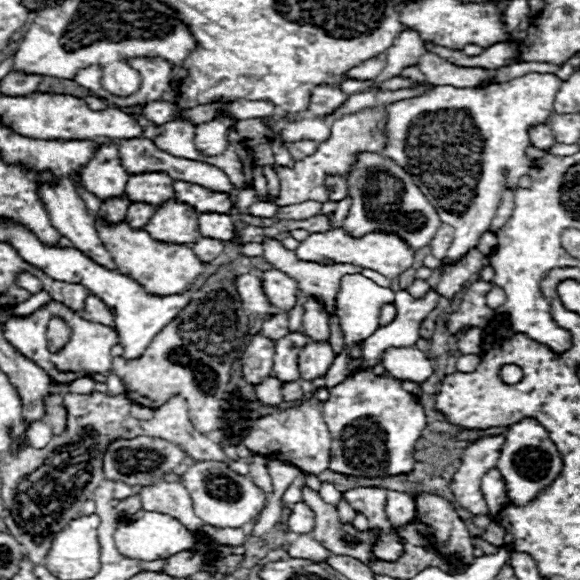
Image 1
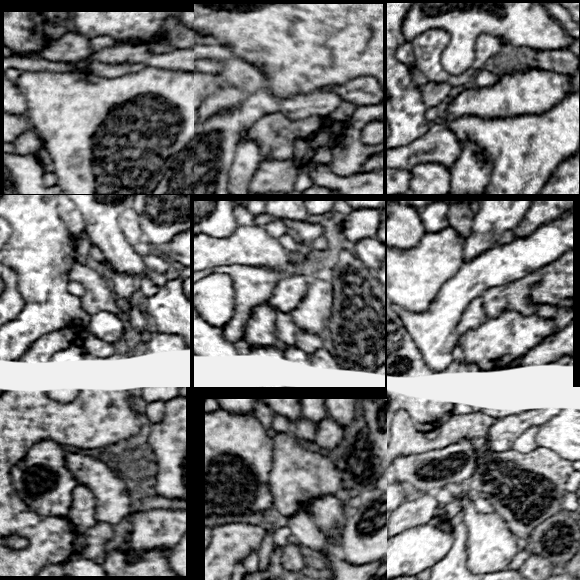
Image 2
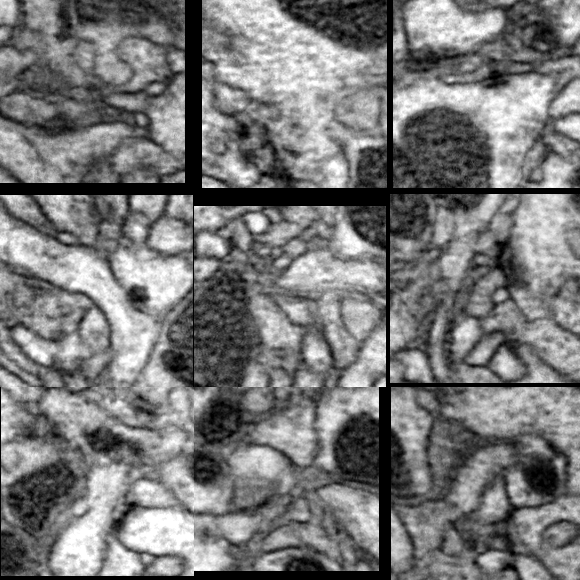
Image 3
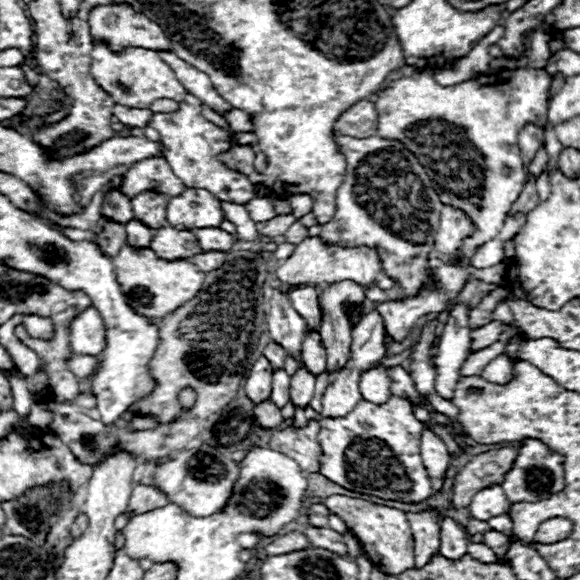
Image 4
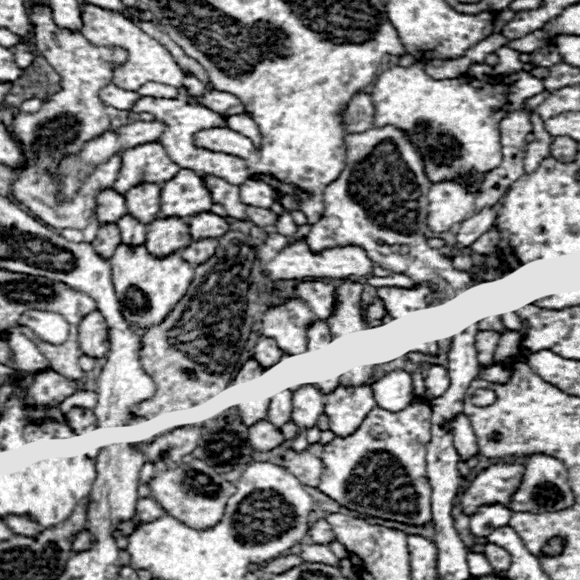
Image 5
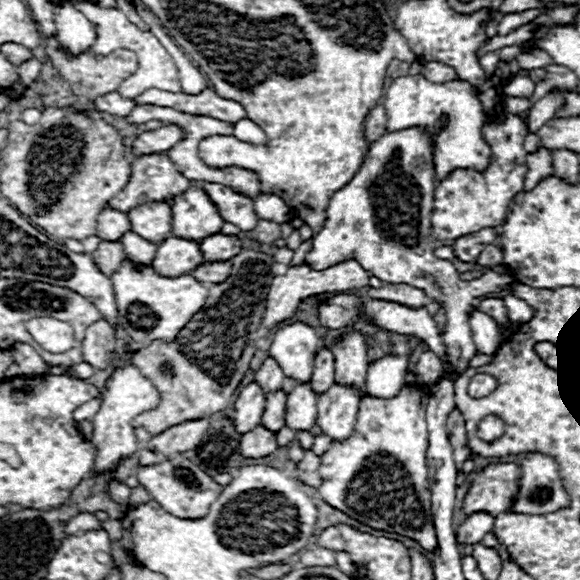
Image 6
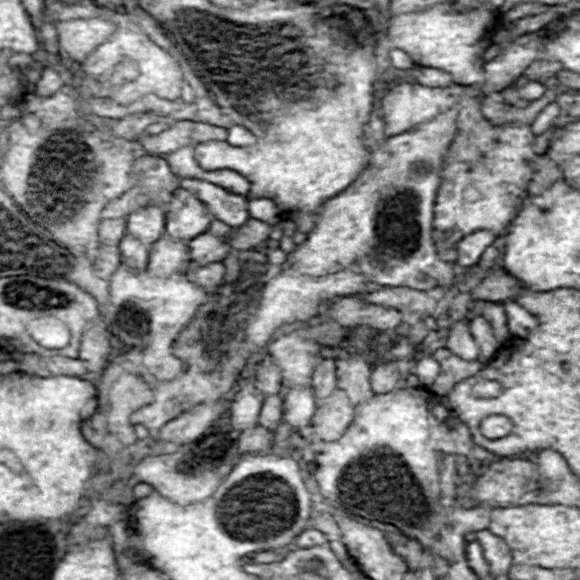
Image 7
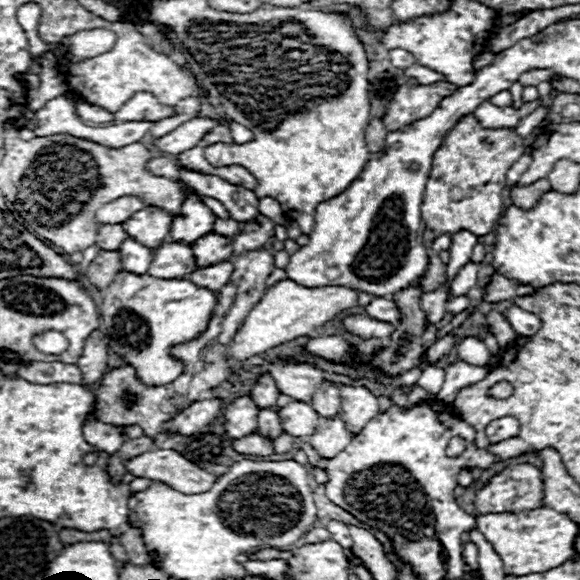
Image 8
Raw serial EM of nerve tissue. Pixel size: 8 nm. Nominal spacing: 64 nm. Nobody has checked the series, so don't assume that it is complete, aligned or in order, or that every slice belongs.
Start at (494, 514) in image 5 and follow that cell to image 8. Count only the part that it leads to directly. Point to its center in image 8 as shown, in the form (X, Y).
(395, 477)

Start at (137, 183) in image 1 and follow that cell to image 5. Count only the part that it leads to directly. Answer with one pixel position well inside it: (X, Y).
(144, 200)

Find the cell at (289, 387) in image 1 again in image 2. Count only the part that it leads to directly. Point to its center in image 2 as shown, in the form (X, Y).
(305, 429)

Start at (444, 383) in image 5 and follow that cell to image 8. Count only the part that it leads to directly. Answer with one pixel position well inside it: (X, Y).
(433, 379)

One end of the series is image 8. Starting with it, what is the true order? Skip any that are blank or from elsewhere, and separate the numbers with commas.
8, 7, 6, 5, 4, 3, 2, 1

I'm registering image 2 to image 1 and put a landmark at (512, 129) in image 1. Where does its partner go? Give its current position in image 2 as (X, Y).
(63, 125)

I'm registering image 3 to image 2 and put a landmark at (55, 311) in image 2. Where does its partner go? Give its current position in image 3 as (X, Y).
(521, 317)

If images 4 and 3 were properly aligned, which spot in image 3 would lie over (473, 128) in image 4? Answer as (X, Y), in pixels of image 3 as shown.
(473, 123)

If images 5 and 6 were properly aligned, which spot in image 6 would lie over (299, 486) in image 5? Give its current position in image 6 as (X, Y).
(298, 489)

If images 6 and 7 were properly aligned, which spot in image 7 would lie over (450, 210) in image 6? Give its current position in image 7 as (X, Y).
(452, 213)

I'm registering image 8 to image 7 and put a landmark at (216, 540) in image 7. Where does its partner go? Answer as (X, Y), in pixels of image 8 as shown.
(218, 534)

